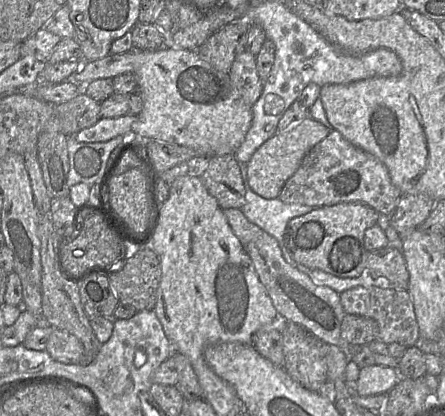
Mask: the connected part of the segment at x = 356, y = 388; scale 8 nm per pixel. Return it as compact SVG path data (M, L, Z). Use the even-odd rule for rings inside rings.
M375 364L360 368L359 377L351 390L363 397L387 394L401 378L397 369Z

